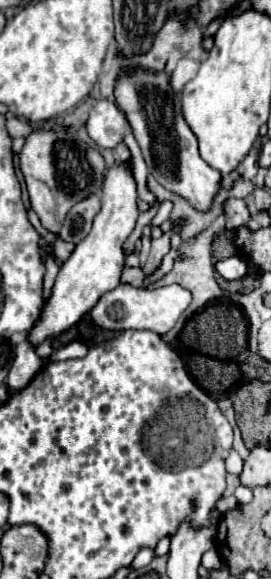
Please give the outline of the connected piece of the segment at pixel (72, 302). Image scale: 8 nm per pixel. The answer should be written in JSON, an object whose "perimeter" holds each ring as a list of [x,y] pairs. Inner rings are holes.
{"perimeter":[[[119,163],[111,167],[103,181],[101,191],[101,211],[97,213],[93,221],[91,233],[77,243],[71,257],[61,265],[61,271],[51,287],[51,295],[43,307],[43,313],[39,321],[27,331],[27,339],[31,347],[41,345],[47,339],[55,339],[69,327],[73,327],[85,313],[89,313],[103,293],[115,289],[121,283],[121,271],[123,271],[123,243],[133,231],[139,209],[137,209],[137,183],[133,179],[131,163]]]}

